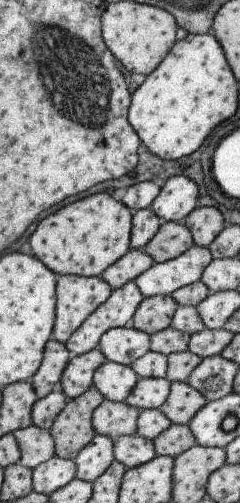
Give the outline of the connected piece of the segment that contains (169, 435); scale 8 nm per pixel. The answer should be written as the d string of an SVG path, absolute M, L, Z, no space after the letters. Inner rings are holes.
M171 423L166 430L158 433L158 436L155 436L152 442L156 455L166 455L170 458L182 454L195 444L194 437L187 425L174 423Z

